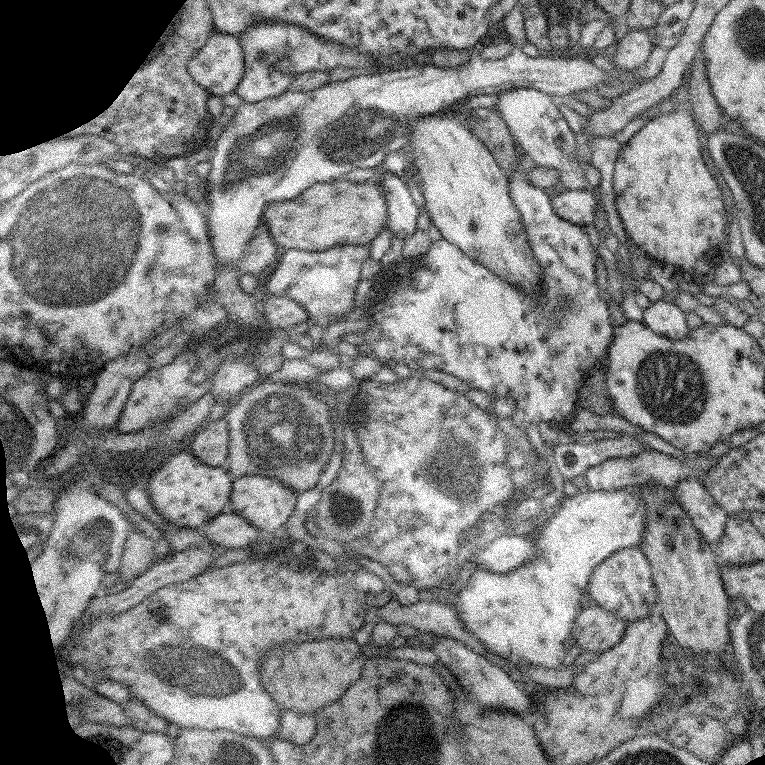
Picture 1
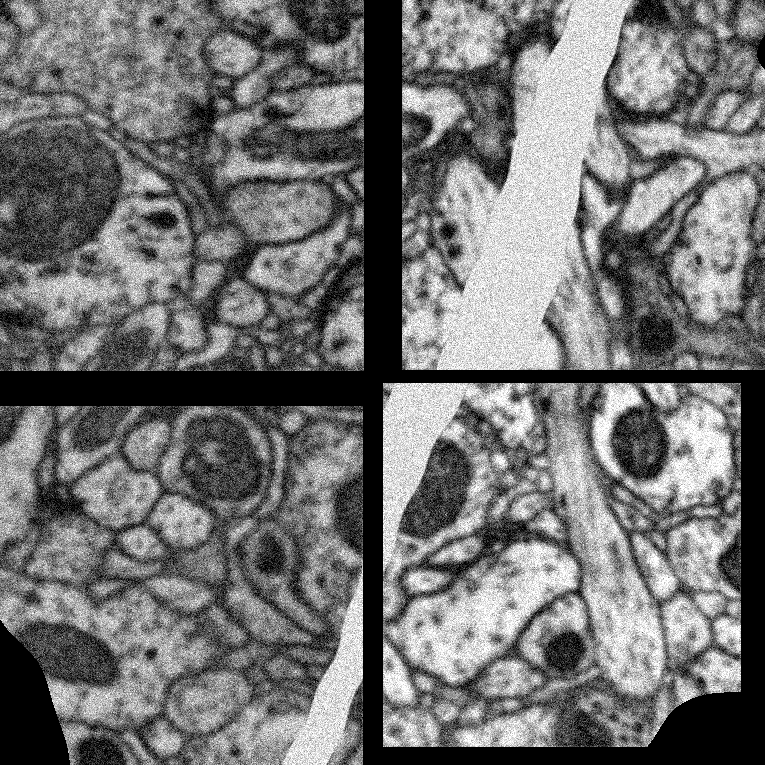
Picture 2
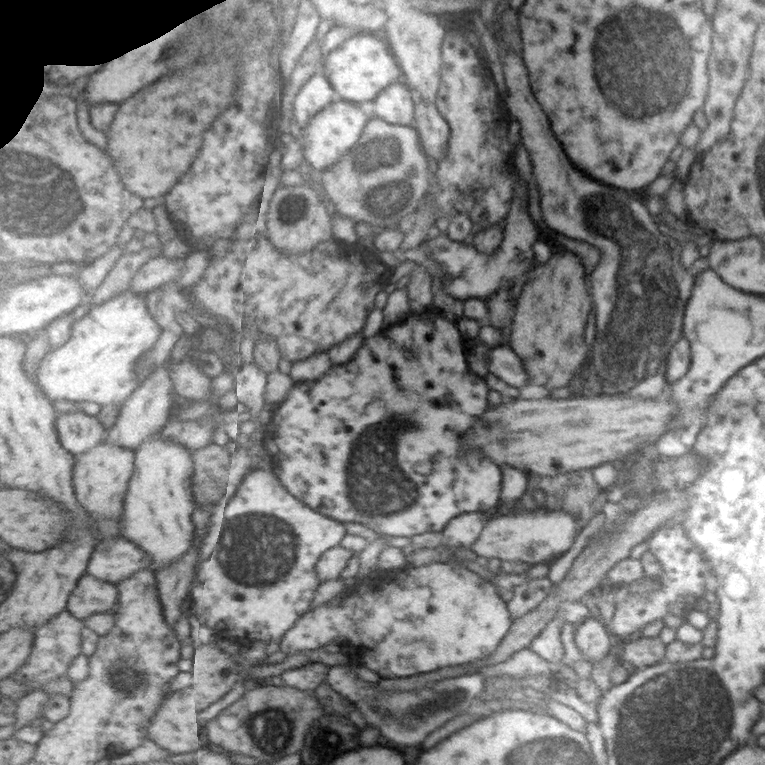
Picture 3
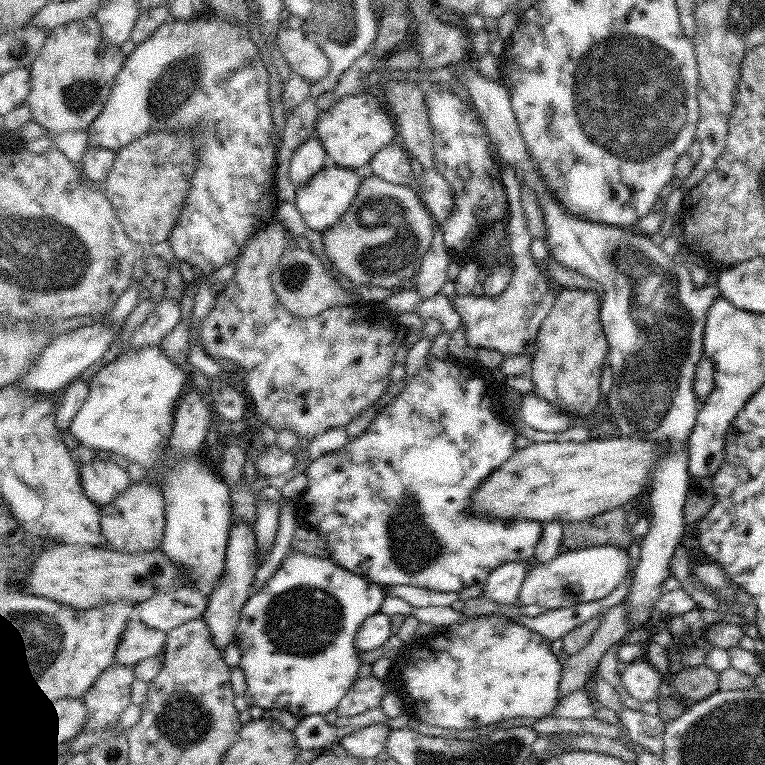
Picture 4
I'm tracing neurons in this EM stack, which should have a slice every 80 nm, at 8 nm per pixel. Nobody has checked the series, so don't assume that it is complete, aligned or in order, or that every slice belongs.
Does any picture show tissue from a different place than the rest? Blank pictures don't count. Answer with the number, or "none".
none

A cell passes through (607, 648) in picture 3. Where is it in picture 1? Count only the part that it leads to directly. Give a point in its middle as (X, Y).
(634, 48)

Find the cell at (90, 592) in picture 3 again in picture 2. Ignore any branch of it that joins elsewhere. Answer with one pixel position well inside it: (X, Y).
(688, 631)

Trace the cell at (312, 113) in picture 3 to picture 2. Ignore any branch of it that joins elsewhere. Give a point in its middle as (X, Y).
(140, 541)

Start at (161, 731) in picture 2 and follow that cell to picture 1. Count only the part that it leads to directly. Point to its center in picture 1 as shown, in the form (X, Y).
(298, 727)

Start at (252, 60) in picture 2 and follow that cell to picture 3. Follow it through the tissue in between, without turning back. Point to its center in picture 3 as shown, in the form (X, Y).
(749, 265)

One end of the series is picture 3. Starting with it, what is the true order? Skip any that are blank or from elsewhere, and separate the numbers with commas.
3, 4, 1, 2

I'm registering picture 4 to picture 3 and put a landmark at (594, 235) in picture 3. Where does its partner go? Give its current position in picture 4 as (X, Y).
(601, 273)

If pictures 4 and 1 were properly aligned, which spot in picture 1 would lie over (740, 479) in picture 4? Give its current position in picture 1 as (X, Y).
(403, 17)

